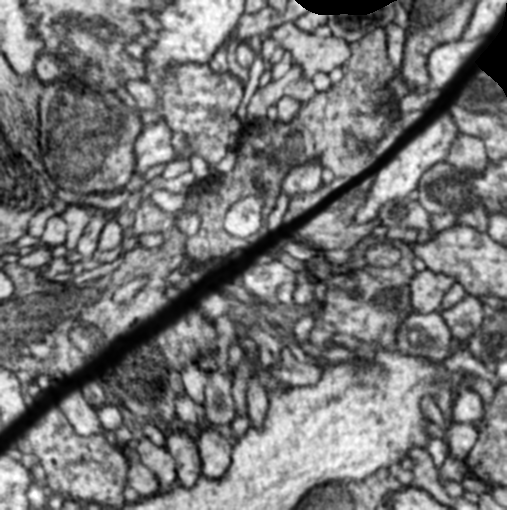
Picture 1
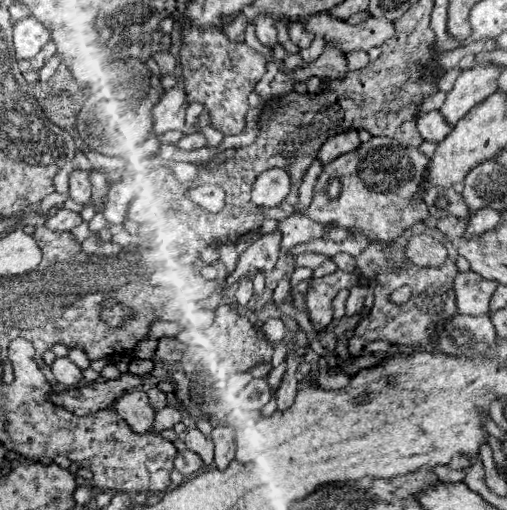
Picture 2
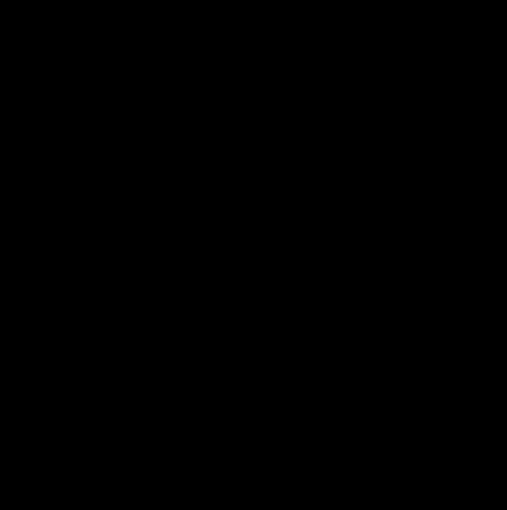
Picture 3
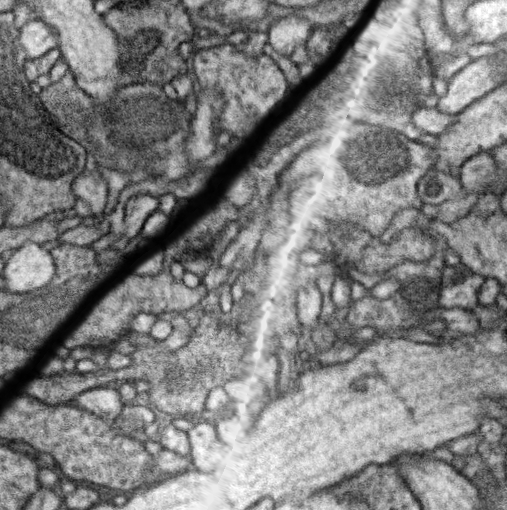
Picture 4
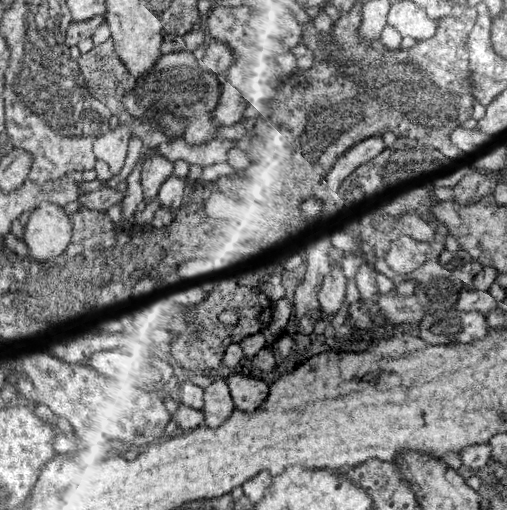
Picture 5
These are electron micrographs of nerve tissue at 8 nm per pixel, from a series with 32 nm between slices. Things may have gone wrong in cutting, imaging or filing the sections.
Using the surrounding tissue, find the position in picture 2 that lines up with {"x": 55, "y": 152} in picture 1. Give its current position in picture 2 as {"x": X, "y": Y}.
{"x": 88, "y": 121}

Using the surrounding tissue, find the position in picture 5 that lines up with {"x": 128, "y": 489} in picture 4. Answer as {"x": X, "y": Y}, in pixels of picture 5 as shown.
{"x": 141, "y": 444}

